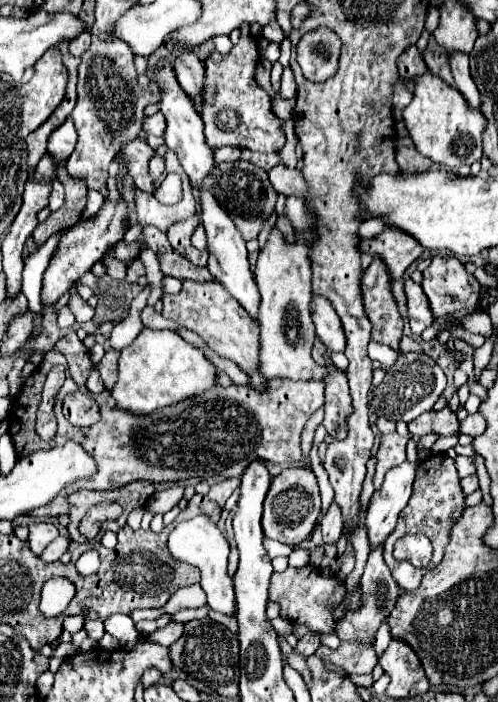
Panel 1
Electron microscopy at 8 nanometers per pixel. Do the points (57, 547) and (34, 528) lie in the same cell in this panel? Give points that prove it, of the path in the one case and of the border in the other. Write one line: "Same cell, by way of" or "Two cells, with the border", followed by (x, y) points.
Two cells, with the border (40, 556), (45, 547), (53, 539), (60, 536)

